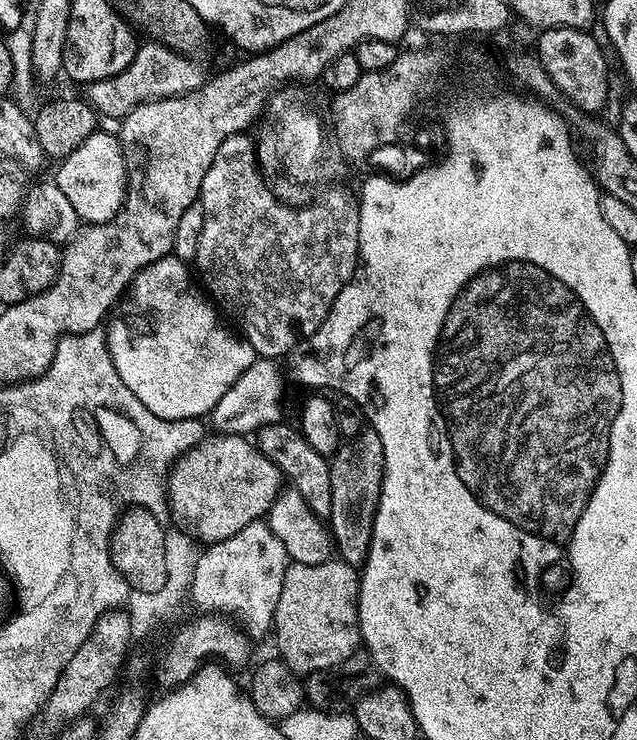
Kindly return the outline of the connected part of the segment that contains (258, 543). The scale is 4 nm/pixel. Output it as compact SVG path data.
M264 520L250 522L250 526L242 526L238 534L220 540L216 544L207 545L198 556L198 566L195 567L191 587L191 603L197 604L204 614L223 614L231 618L245 633L247 631L254 639L260 640L273 631L275 607L278 606L279 594L282 593L282 582L289 566L286 546L278 542L278 538L268 529Z

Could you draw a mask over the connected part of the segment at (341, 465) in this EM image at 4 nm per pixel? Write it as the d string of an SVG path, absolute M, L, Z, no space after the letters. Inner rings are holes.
M366 426L357 436L341 443L338 451L331 456L328 469L332 501L326 524L330 529L335 555L350 565L363 565L368 556L372 522L384 477L382 438L378 438L373 428Z

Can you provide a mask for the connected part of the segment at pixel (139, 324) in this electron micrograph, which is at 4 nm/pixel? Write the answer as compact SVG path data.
M175 254L143 268L132 280L127 299L111 317L112 326L107 335L118 378L126 382L134 398L150 414L158 414L163 420L207 417L218 398L258 359L254 346L223 324L225 321L202 295L188 268Z

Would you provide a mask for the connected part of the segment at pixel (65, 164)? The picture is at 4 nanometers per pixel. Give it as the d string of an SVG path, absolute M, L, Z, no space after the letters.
M95 130L69 156L61 159L58 166L60 169L54 175L55 184L61 188L63 194L66 194L67 201L74 206L85 225L105 224L118 214L118 210L124 205L128 175L124 169L124 155L120 149L119 139L113 133Z

